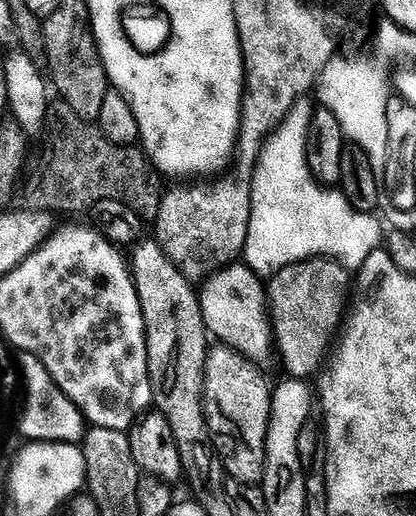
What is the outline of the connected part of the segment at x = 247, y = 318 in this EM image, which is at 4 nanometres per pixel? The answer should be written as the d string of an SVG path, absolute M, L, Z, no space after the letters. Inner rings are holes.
M246 265L224 267L210 276L202 287L198 294L206 328L214 338L216 335L220 344L230 344L252 361L262 361L270 351L272 354L273 328L267 287L253 268Z

